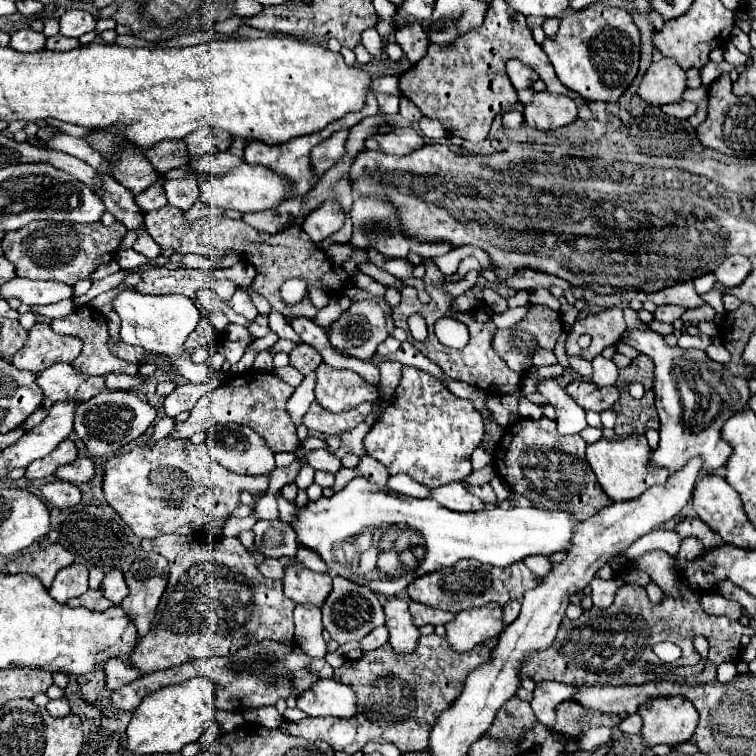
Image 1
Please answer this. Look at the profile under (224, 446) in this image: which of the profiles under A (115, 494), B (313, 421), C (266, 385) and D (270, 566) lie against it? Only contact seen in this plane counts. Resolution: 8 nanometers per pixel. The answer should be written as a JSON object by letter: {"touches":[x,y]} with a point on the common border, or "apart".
{"A":{"touches":[229,469]},"B":"apart","C":{"touches":[248,427]},"D":"apart"}

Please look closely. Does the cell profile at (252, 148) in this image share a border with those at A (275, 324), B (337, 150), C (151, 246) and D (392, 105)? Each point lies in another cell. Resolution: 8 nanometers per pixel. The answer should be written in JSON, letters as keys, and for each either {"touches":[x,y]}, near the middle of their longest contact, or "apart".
{"A":"apart","B":{"touches":[316,145]},"C":"apart","D":{"touches":[384,92]}}

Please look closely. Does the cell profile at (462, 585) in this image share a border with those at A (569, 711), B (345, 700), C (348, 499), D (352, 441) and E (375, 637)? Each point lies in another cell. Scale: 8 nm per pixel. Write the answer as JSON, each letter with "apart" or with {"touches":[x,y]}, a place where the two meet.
{"A":"apart","B":"apart","C":{"touches":[460,560]},"D":"apart","E":"apart"}

